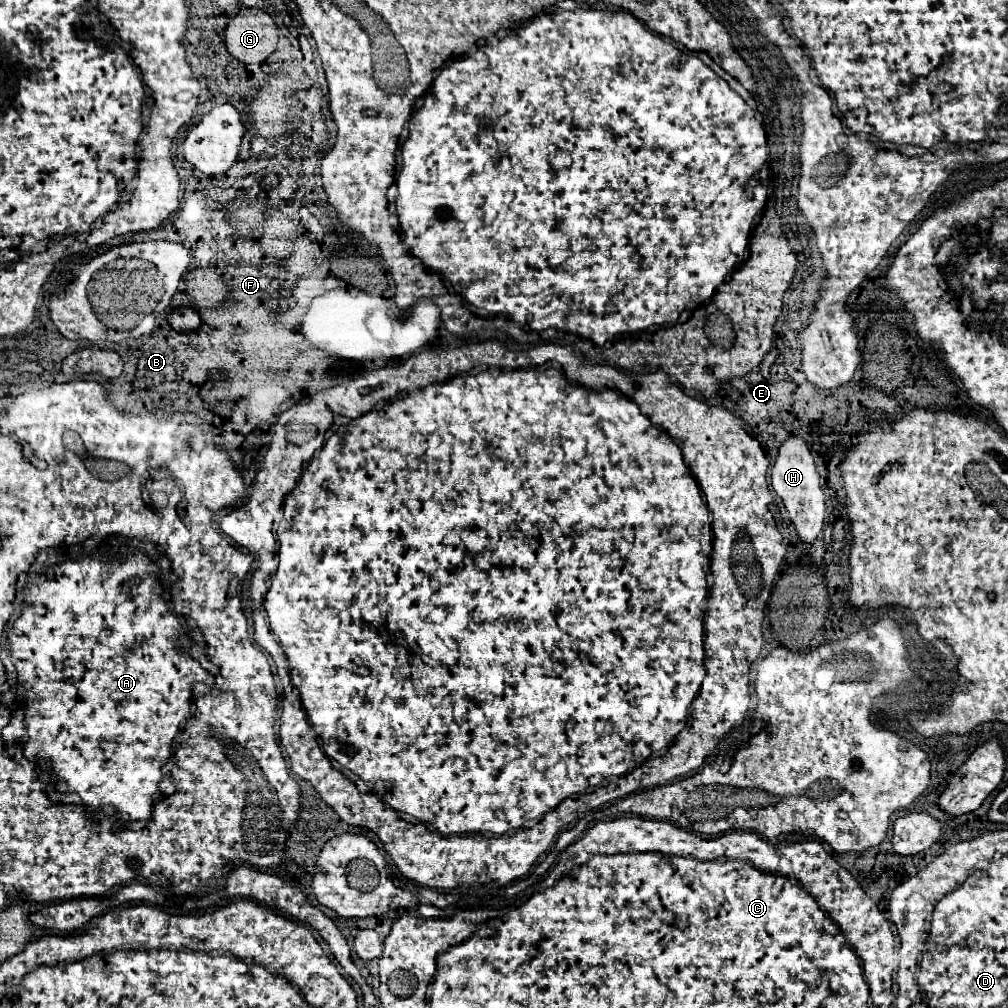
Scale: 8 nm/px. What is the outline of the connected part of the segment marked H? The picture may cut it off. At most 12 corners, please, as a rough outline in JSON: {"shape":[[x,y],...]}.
{"shape":[[804,440],[778,446],[770,484],[798,538],[826,524],[824,492]]}

